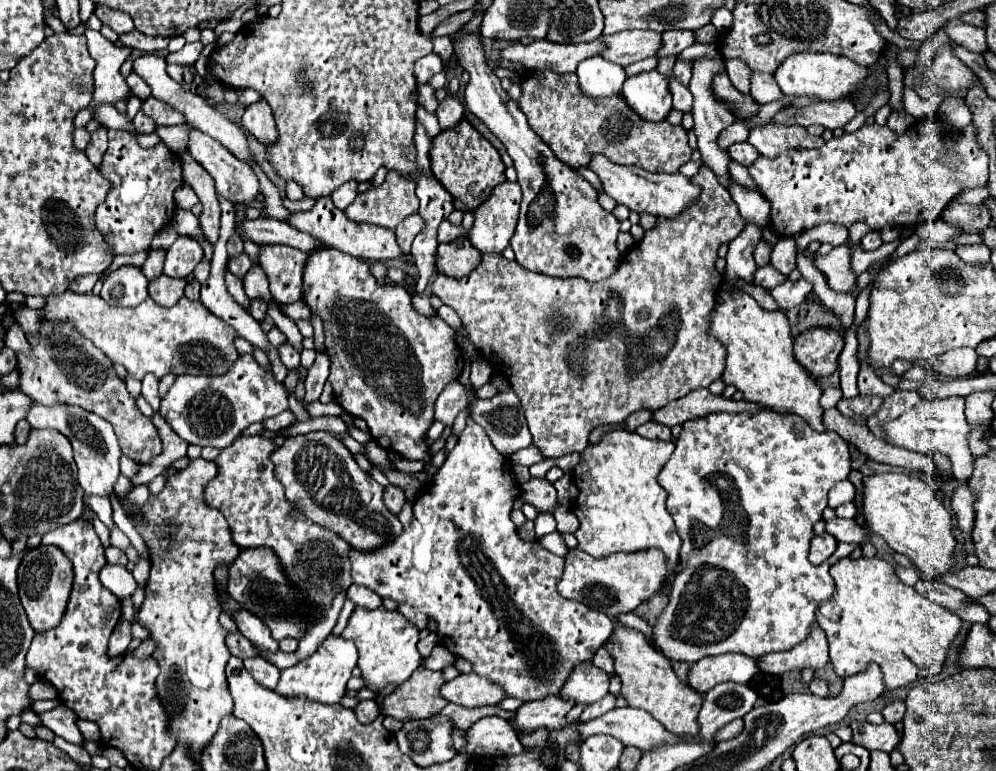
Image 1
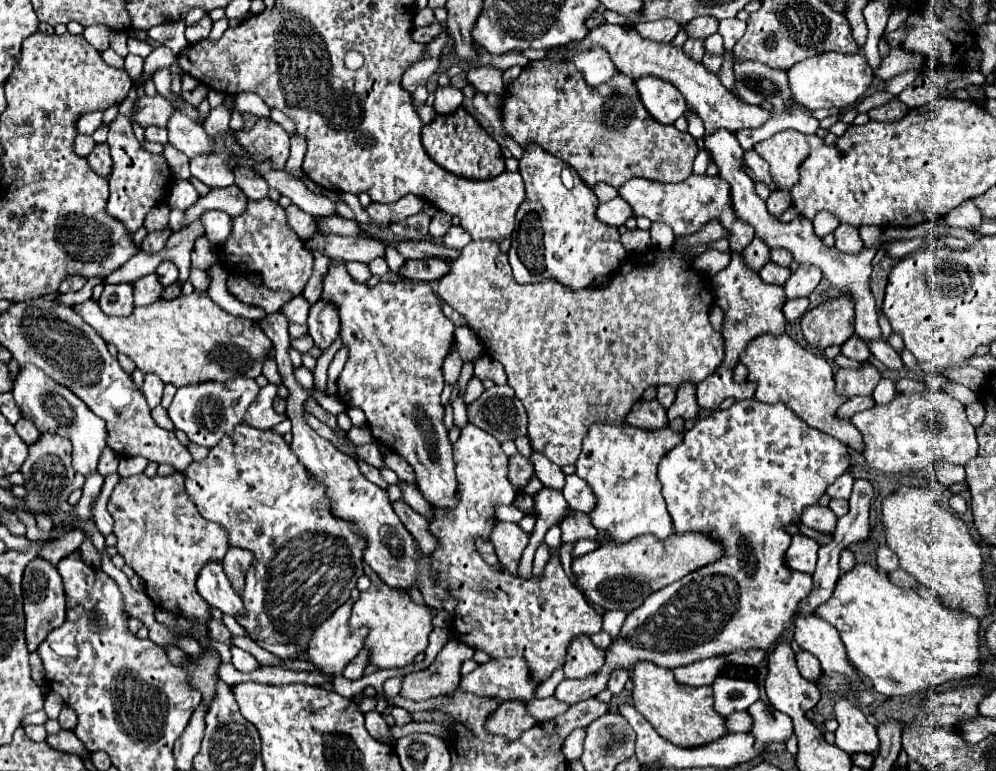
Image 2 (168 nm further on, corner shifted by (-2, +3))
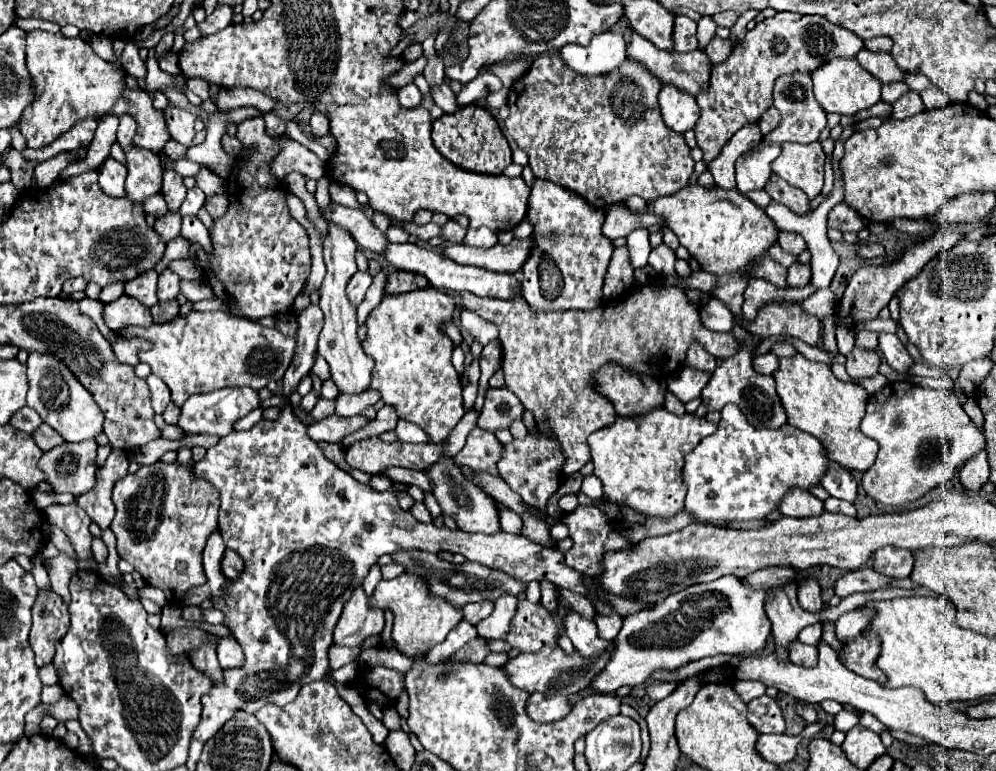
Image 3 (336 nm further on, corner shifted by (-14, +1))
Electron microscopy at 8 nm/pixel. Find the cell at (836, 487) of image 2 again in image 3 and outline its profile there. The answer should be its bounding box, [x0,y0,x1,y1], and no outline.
[820,470,856,502]

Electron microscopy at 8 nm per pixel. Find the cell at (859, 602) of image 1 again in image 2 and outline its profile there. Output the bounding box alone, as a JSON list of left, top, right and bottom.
[816,564,980,694]

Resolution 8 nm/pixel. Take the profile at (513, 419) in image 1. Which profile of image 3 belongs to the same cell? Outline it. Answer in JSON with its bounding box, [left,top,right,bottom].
[478,388,522,430]

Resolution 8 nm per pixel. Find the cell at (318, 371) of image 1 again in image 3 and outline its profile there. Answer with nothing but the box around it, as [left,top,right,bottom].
[348,272,372,306]

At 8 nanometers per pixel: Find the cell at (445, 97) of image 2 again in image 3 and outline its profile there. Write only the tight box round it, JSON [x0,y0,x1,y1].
[430,84,458,112]

